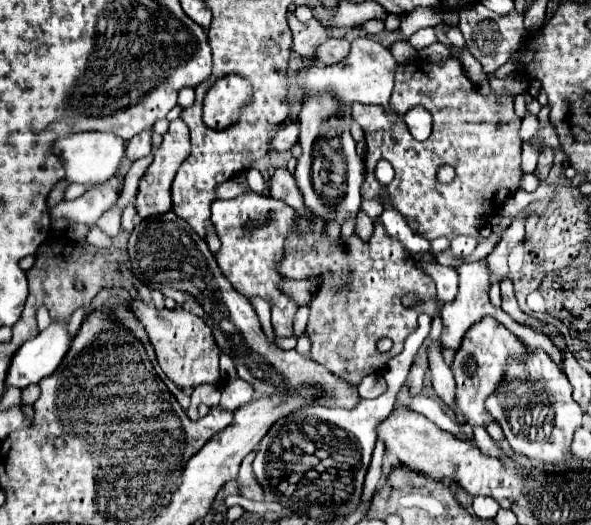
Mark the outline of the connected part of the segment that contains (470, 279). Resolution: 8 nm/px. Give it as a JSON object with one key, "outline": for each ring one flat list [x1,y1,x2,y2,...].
{"outline":[[479,260,479,262,467,262,467,264,461,264,457,268,459,272,459,294,453,302,445,304,443,310,441,310,441,320,443,320,443,332,441,332,441,338,439,338,439,344,441,344,441,350,449,350,455,354,455,350,461,346,461,340,465,336,465,332,477,324,483,316,493,316,497,322,501,322,503,326,507,326,517,338,521,338,525,344,529,346,541,346,545,348,551,358,561,366,561,358,557,354,557,350,551,346,551,342,547,340,547,336,541,336,541,334,535,334,531,332,529,328,517,324,511,320,511,316,507,312,503,312,501,308,495,308,491,302,489,302,489,268,487,268,487,260]]}

